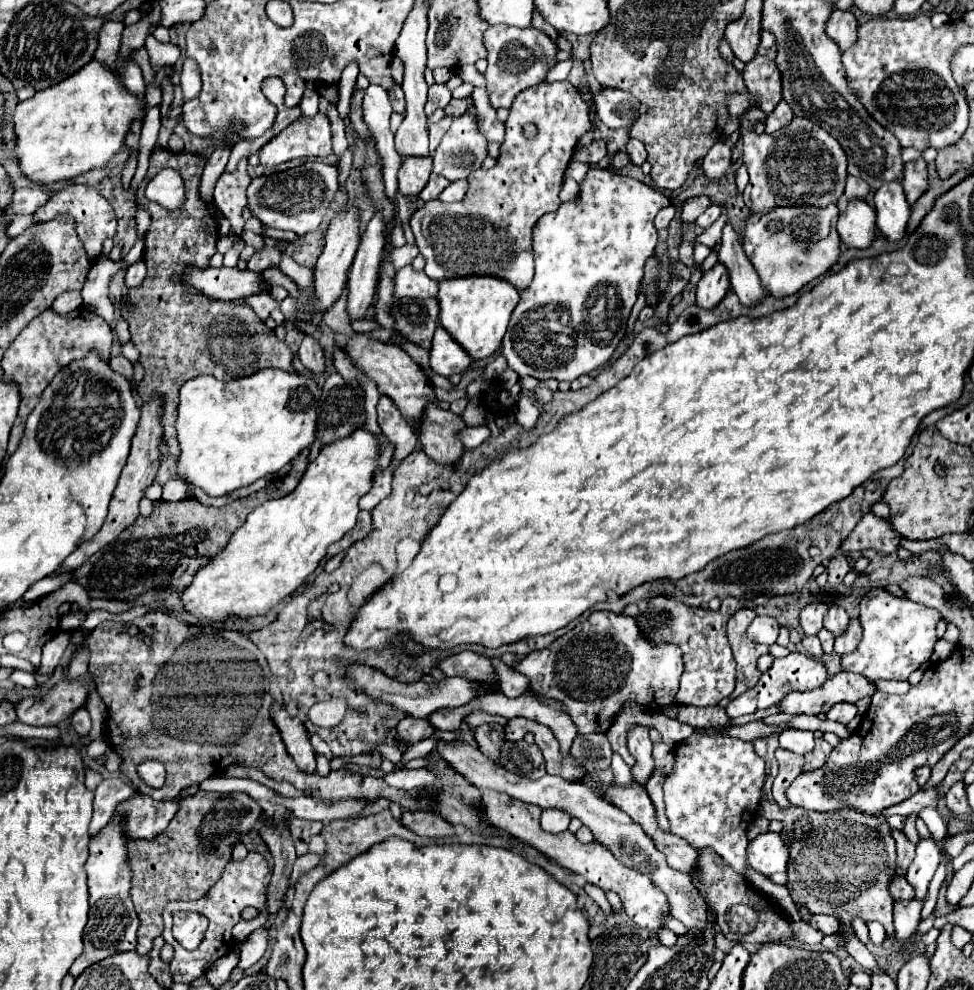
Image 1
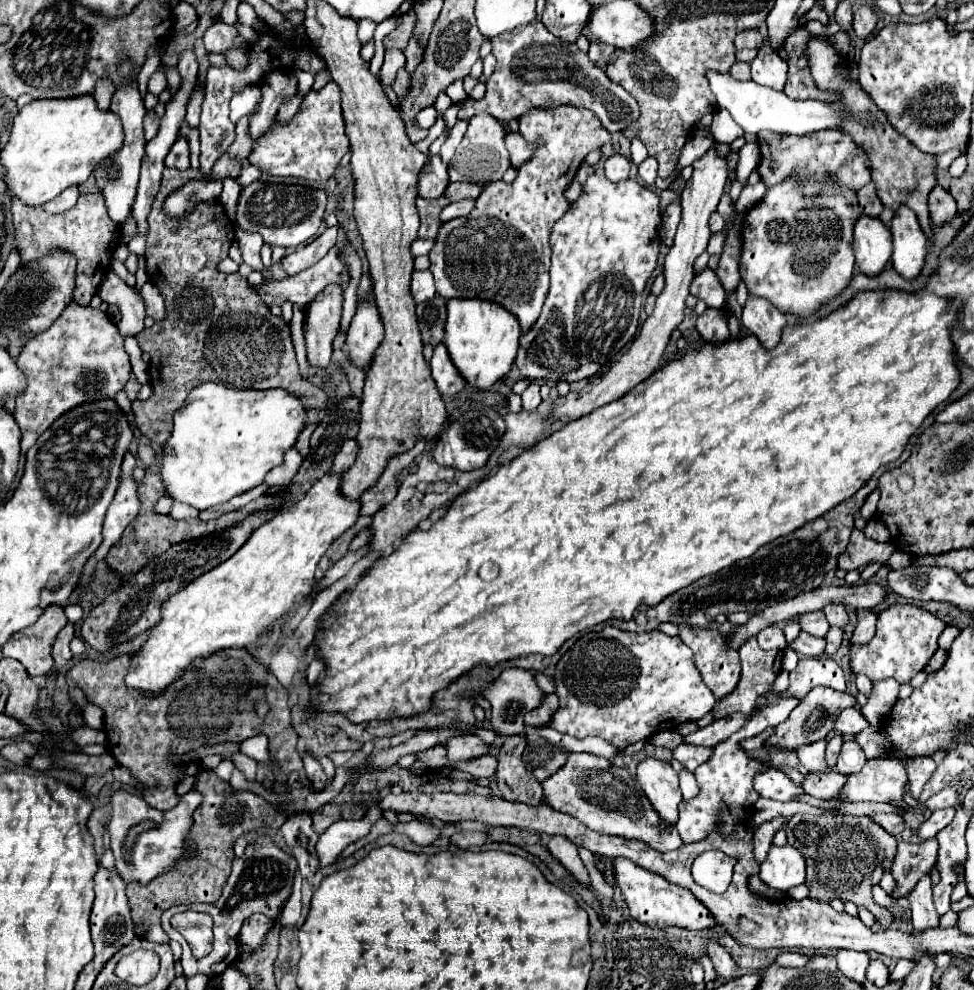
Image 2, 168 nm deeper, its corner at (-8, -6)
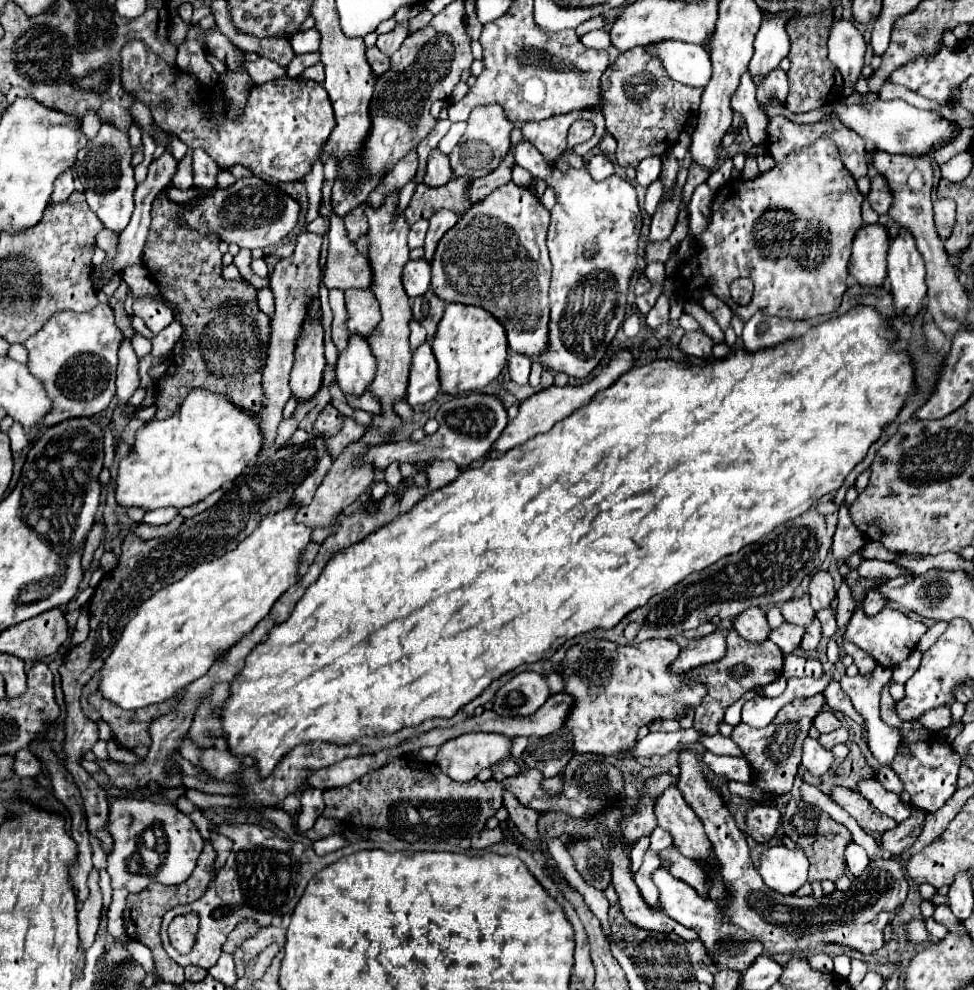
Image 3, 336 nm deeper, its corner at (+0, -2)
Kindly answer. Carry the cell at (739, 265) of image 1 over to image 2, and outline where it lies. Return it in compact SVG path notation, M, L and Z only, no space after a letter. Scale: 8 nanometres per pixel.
M747 299L743 309L743 325L745 329L759 339L763 347L775 347L781 339L781 333L787 325L785 313L777 311L767 299Z

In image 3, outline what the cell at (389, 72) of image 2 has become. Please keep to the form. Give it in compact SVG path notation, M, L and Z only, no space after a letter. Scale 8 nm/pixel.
M399 23L391 33L379 35L377 47L379 47L385 55L393 55L393 53L401 47L401 43L405 41L405 37L407 37L407 23Z

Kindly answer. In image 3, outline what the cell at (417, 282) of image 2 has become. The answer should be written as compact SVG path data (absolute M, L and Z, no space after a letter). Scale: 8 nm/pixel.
M425 259L419 261L407 261L403 269L403 287L409 297L419 297L429 291L431 283L431 267L425 263Z

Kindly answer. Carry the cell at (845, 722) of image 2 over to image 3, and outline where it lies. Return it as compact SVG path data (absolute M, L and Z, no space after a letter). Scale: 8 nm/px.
M823 711L823 713L819 713L815 717L815 723L813 725L819 729L819 733L831 733L831 731L835 731L835 729L841 727L841 721L835 717L835 713Z

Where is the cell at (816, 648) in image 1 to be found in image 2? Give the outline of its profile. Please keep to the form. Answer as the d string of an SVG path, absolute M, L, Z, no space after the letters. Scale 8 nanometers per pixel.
M801 631L797 635L797 639L791 641L787 647L793 649L793 651L797 651L797 653L801 653L801 655L805 655L805 657L819 657L825 651L825 639L813 637L813 635Z

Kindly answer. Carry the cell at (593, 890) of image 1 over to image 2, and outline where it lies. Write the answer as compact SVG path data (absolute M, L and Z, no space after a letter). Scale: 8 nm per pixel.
M549 839L549 841L547 841L547 847L549 847L549 851L567 867L567 871L571 871L571 875L573 875L579 883L583 883L585 887L589 887L589 875L587 875L585 865L583 865L581 859L579 859L577 847L573 847L571 843L565 843L565 839Z

